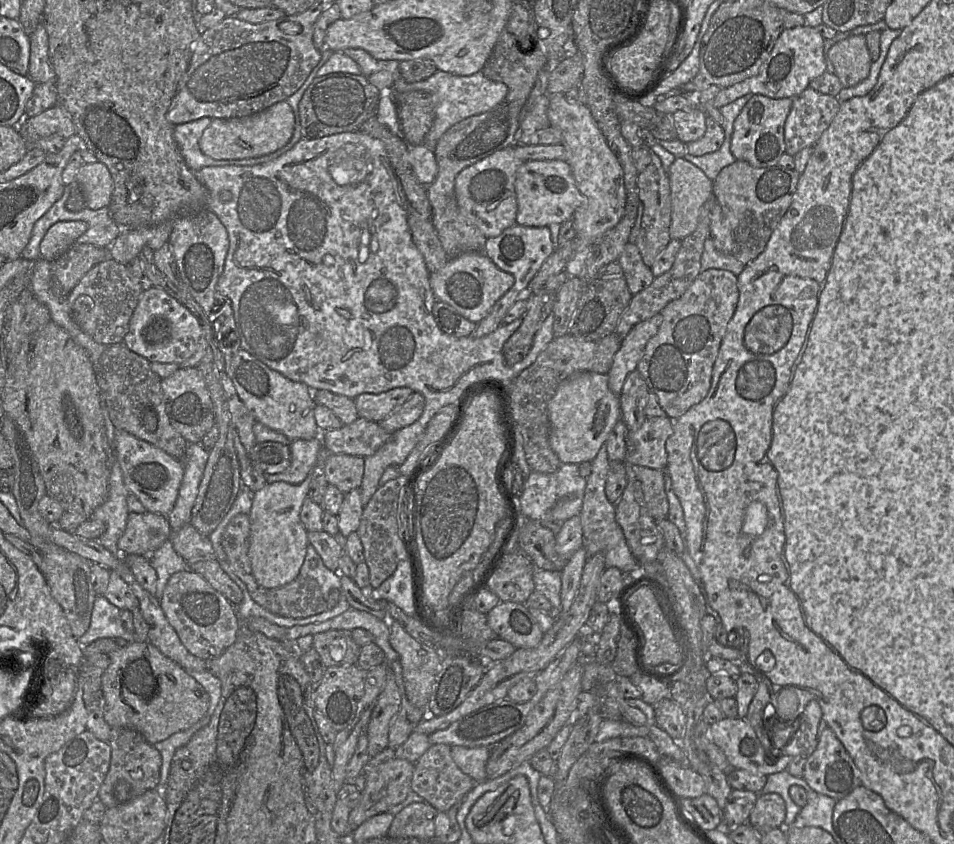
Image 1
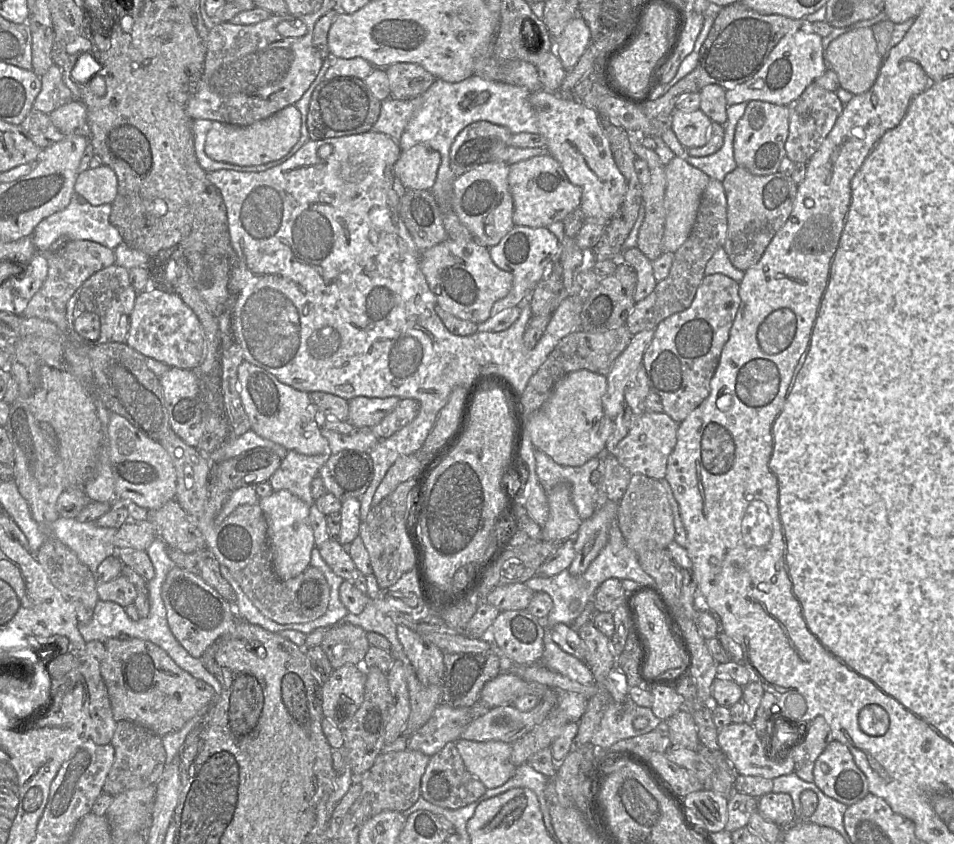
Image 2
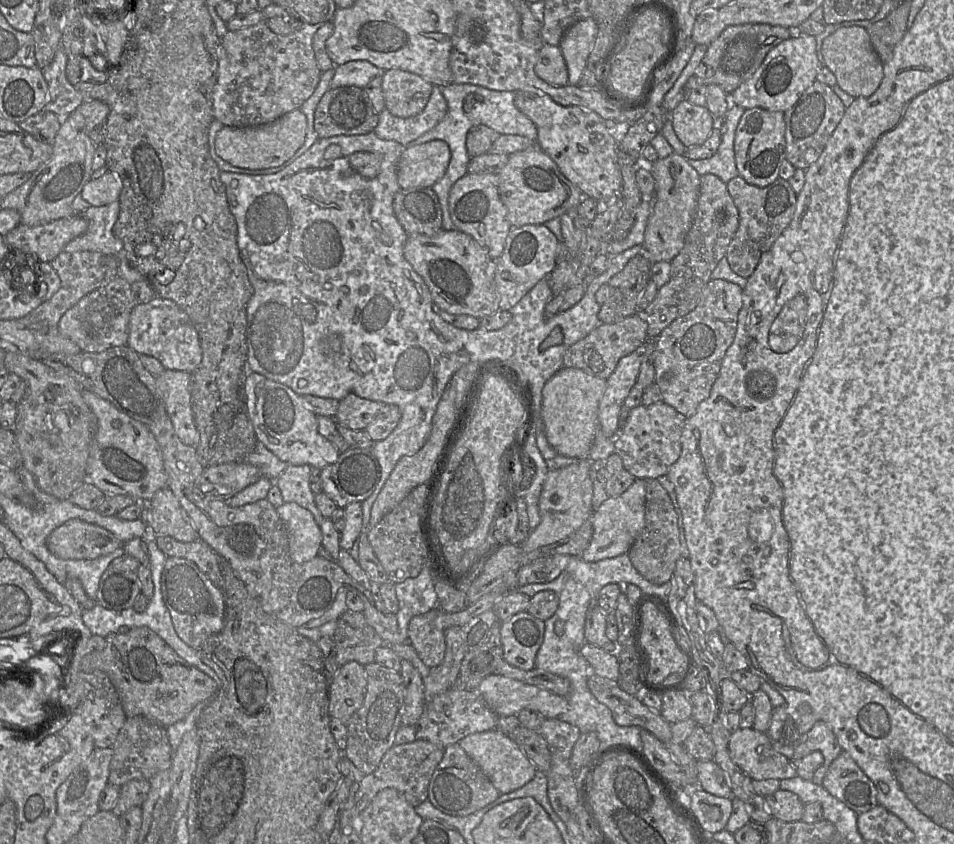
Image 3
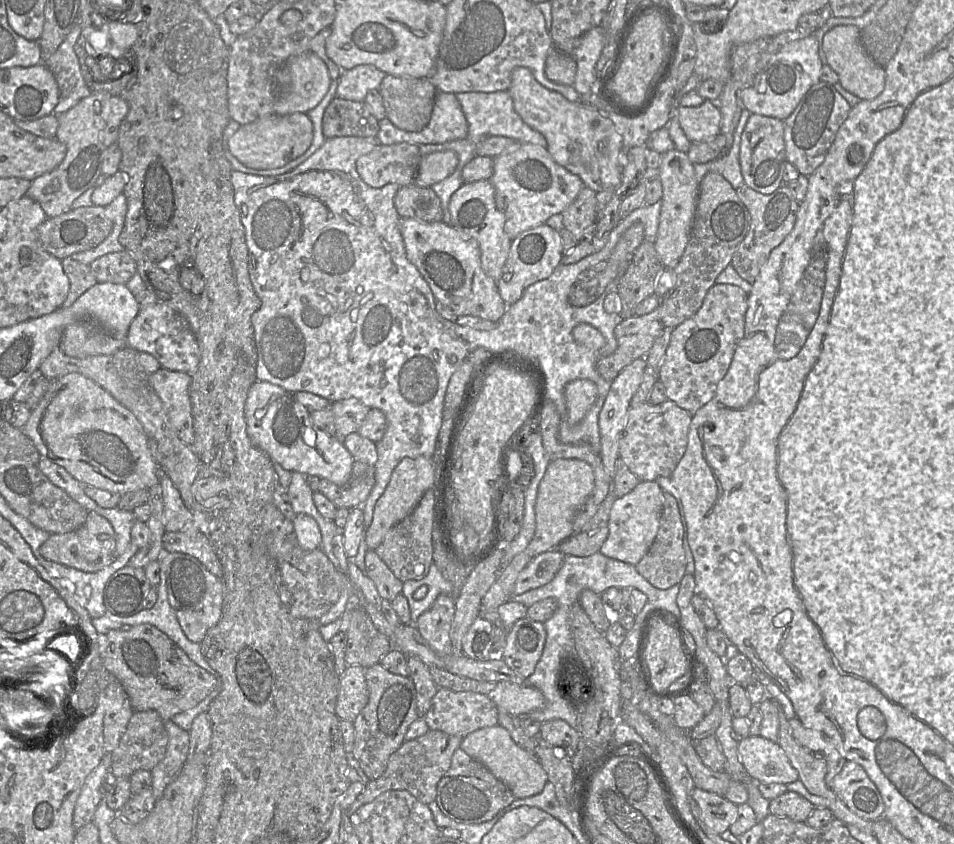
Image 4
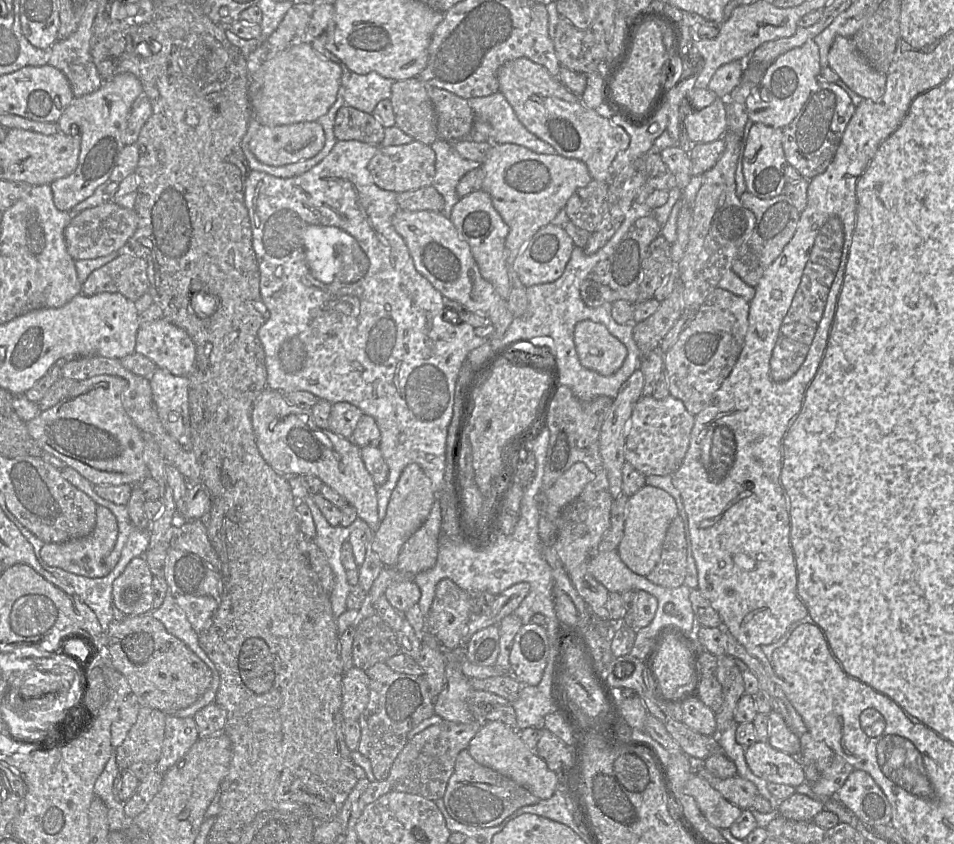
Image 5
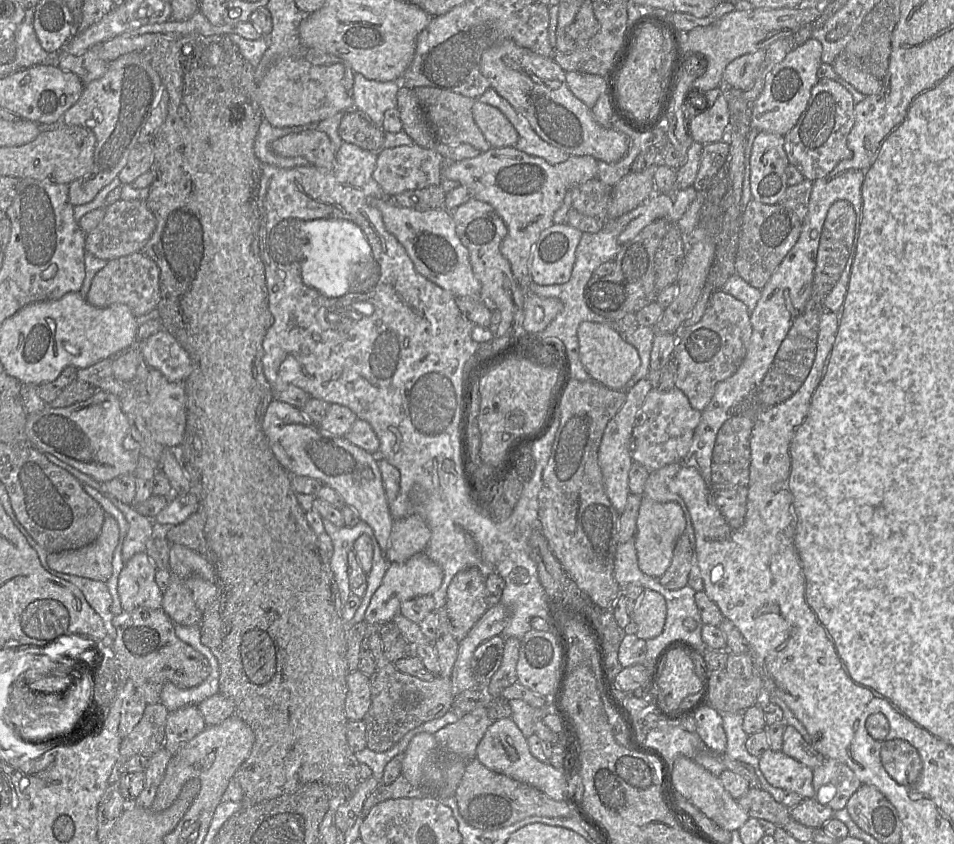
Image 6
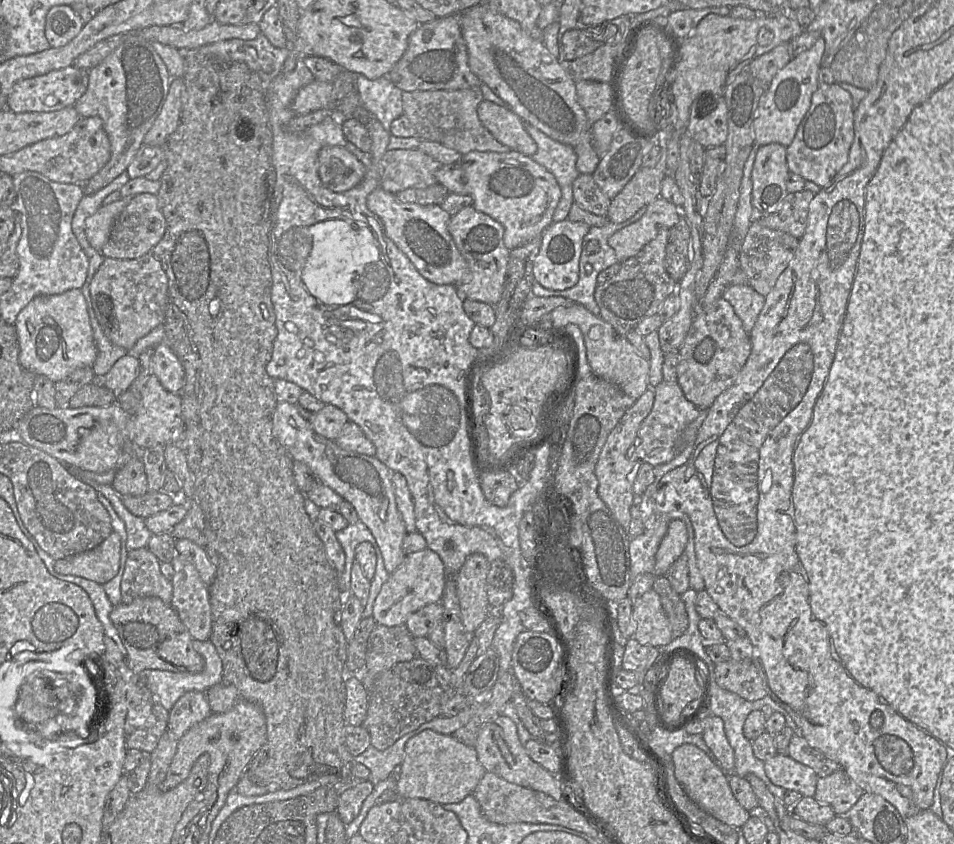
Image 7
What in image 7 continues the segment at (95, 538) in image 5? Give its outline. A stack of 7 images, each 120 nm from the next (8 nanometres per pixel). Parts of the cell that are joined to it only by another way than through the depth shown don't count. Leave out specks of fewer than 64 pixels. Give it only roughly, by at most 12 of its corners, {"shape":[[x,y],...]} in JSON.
{"shape":[[120,536],[55,560],[60,574],[103,585],[118,574]]}

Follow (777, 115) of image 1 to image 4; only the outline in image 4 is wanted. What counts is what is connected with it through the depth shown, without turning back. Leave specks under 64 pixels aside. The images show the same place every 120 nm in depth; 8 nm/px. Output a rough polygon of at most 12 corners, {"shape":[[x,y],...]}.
{"shape":[[751,114],[739,161],[747,186],[771,194],[783,183],[782,120]]}

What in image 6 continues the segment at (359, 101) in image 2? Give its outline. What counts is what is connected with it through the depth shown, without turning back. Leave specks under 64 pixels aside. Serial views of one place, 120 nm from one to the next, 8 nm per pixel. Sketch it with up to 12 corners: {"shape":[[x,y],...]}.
{"shape":[[356,109],[344,112],[338,133],[364,150],[383,148],[384,130]]}

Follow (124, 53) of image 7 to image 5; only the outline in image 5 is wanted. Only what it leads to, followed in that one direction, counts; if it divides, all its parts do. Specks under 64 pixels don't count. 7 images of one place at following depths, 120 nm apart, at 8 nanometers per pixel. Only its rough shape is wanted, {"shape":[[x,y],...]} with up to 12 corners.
{"shape":[[119,73],[75,98],[59,132],[79,134],[75,171],[50,183],[72,210],[110,179],[140,80]]}

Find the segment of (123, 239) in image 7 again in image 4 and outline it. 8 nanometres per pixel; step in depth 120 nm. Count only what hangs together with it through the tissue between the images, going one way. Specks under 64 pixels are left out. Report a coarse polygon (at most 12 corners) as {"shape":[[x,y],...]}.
{"shape":[[105,207],[47,218],[43,249],[62,260],[97,247],[111,233]]}

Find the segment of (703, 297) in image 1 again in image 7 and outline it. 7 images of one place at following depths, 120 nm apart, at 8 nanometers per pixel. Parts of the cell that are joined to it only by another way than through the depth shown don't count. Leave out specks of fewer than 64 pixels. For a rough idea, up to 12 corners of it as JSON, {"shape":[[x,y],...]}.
{"shape":[[731,303],[697,311],[679,350],[677,383],[707,410],[750,352]]}

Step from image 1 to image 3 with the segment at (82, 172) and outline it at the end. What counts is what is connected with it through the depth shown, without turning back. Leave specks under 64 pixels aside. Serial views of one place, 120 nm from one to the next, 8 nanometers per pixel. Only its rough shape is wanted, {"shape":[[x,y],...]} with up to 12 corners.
{"shape":[[108,170],[80,194],[91,206],[119,199],[122,180]]}

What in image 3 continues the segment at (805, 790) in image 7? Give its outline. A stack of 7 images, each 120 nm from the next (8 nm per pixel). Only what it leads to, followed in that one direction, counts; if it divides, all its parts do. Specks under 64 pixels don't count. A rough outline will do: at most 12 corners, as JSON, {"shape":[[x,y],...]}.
{"shape":[[765,732],[730,734],[732,761],[752,780],[797,776]]}

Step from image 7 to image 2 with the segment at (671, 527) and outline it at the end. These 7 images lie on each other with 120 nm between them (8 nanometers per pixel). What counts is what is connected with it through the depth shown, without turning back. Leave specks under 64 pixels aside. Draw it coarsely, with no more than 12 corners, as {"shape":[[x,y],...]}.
{"shape":[[618,502],[582,521],[567,569],[583,574],[608,541]]}

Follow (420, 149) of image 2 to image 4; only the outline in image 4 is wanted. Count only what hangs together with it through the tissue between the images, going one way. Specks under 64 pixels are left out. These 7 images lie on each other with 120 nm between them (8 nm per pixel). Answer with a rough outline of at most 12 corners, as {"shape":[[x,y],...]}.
{"shape":[[455,152],[422,156],[414,184],[431,187],[451,175]]}

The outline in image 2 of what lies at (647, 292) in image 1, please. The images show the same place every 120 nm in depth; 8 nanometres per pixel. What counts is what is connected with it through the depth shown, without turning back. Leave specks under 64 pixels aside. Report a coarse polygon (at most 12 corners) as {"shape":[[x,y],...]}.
{"shape":[[710,179],[669,275],[635,303],[632,335],[687,309],[728,229],[722,182]]}

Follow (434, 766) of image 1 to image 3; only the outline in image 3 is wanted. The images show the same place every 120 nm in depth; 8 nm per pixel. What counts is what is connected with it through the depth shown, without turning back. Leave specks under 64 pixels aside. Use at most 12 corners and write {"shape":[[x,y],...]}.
{"shape":[[458,743],[428,786],[434,807],[467,816],[500,796]]}

